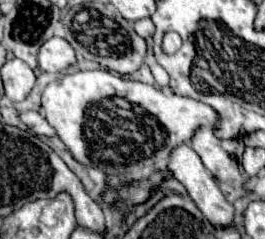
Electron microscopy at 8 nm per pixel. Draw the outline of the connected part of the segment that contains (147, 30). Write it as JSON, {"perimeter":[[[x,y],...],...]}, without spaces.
{"perimeter":[[[149,17],[135,21],[135,23],[133,23],[133,27],[135,27],[135,33],[137,33],[137,35],[141,35],[143,39],[149,39],[149,37],[153,35],[153,31],[155,31],[155,25],[153,25],[153,21],[151,21]]]}

